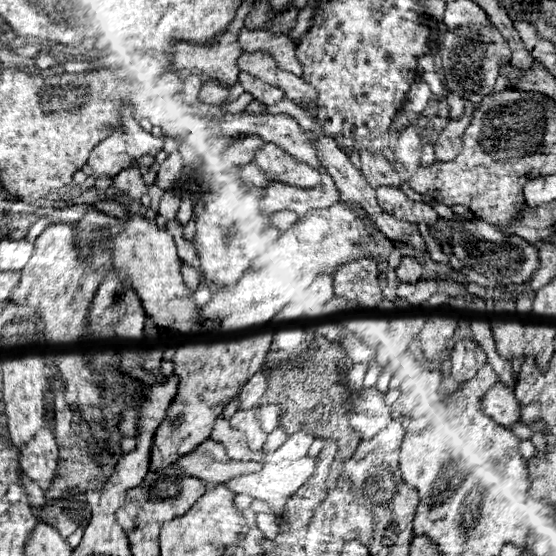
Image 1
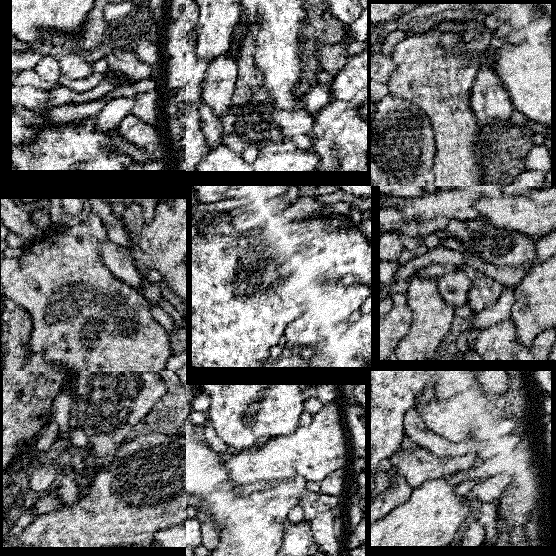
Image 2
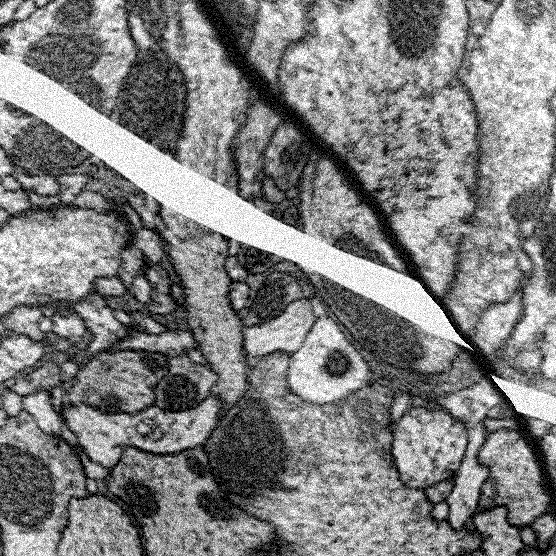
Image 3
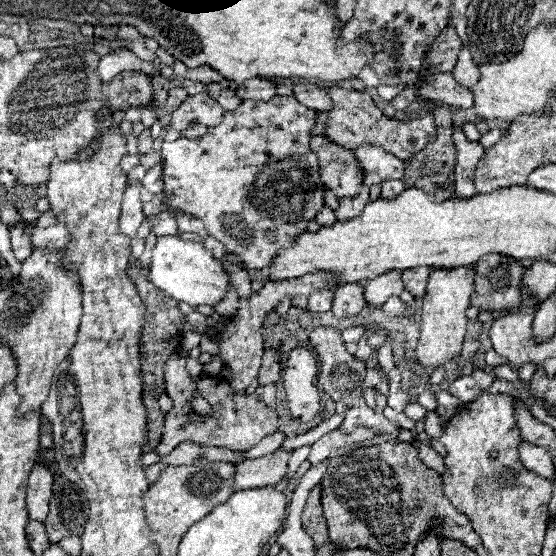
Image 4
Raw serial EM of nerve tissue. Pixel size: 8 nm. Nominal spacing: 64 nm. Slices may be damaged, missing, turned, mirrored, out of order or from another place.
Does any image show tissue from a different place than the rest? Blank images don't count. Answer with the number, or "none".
3

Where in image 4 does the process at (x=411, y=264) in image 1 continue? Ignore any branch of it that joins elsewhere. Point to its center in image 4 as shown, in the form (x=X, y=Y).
(x=416, y=279)

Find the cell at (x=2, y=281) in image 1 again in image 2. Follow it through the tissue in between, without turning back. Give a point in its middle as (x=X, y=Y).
(x=378, y=90)

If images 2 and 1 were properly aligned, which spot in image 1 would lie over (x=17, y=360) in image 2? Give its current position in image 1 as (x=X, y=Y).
(x=409, y=539)

